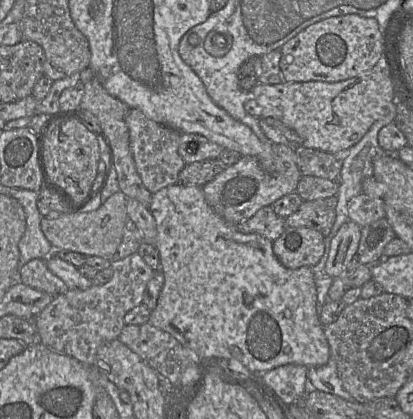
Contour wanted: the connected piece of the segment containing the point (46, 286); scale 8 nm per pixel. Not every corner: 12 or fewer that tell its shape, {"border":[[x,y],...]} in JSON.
{"border":[[34,258],[19,269],[18,280],[54,297],[66,283]]}

